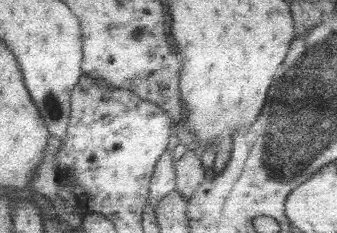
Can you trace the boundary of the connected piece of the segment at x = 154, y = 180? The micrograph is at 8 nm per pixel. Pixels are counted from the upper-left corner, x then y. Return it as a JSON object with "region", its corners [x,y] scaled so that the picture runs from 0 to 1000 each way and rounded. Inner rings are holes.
{"region":[[[493,639],[457,708],[442,773],[439,863],[451,897],[463,893],[463,871],[475,845],[493,841],[499,824],[519,807],[519,730],[513,725],[504,639]]]}

